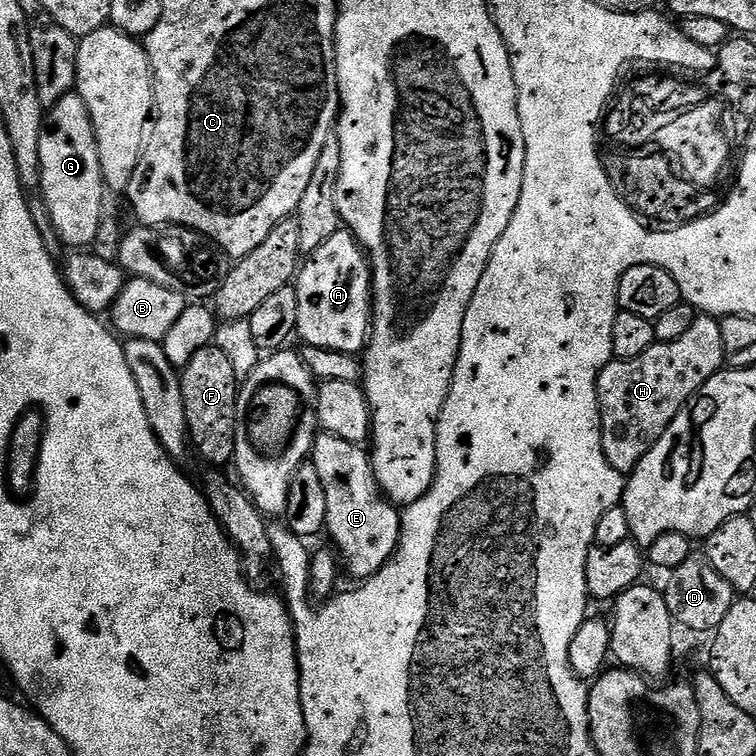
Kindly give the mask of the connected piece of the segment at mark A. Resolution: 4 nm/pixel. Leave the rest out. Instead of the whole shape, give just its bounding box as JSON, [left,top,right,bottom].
[294,230,372,354]

